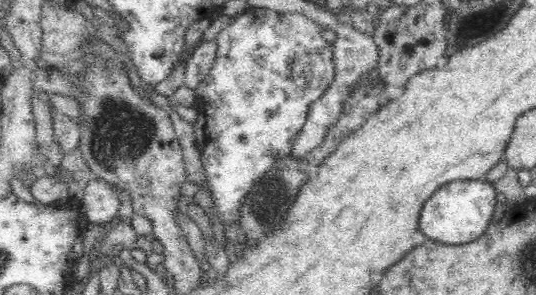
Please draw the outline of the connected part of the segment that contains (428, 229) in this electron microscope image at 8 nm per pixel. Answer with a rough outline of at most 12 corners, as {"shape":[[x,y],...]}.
{"shape":[[455,180],[425,203],[418,230],[476,240],[498,200],[490,182]]}

